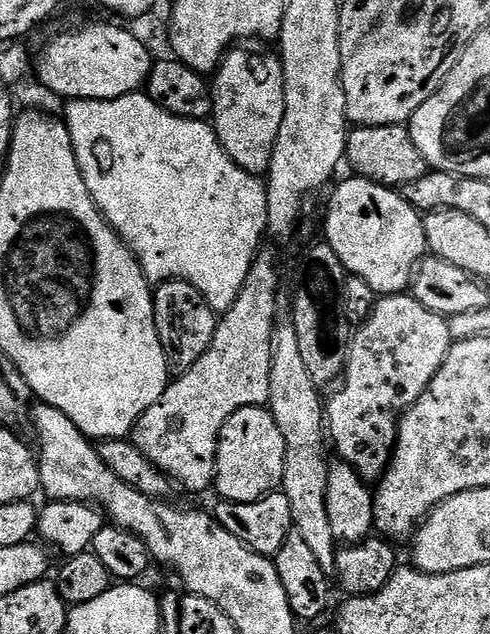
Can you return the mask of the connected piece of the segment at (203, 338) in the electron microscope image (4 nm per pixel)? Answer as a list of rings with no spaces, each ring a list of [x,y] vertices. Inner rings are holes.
[[[162,280],[152,289],[152,293],[153,330],[166,369],[173,374],[186,372],[209,349],[213,332],[217,329],[218,317],[184,280]]]

